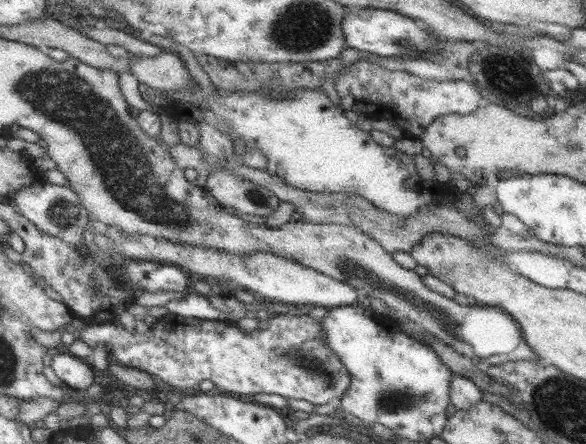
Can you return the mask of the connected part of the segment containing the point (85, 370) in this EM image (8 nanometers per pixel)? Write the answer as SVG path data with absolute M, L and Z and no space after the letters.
M58 353L52 367L60 379L74 389L87 391L95 383L95 367L90 360L72 353Z

